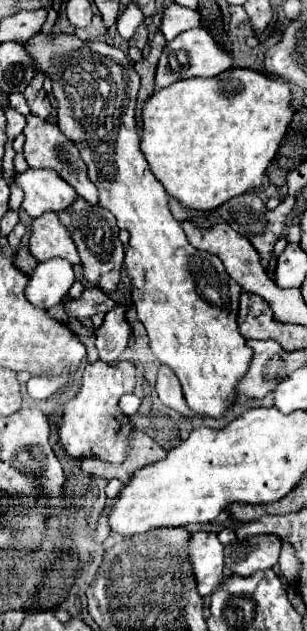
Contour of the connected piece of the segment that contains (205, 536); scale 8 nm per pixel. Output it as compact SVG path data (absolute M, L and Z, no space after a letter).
M193 533L189 539L189 555L193 559L193 573L197 591L207 597L223 581L223 545L215 533Z

